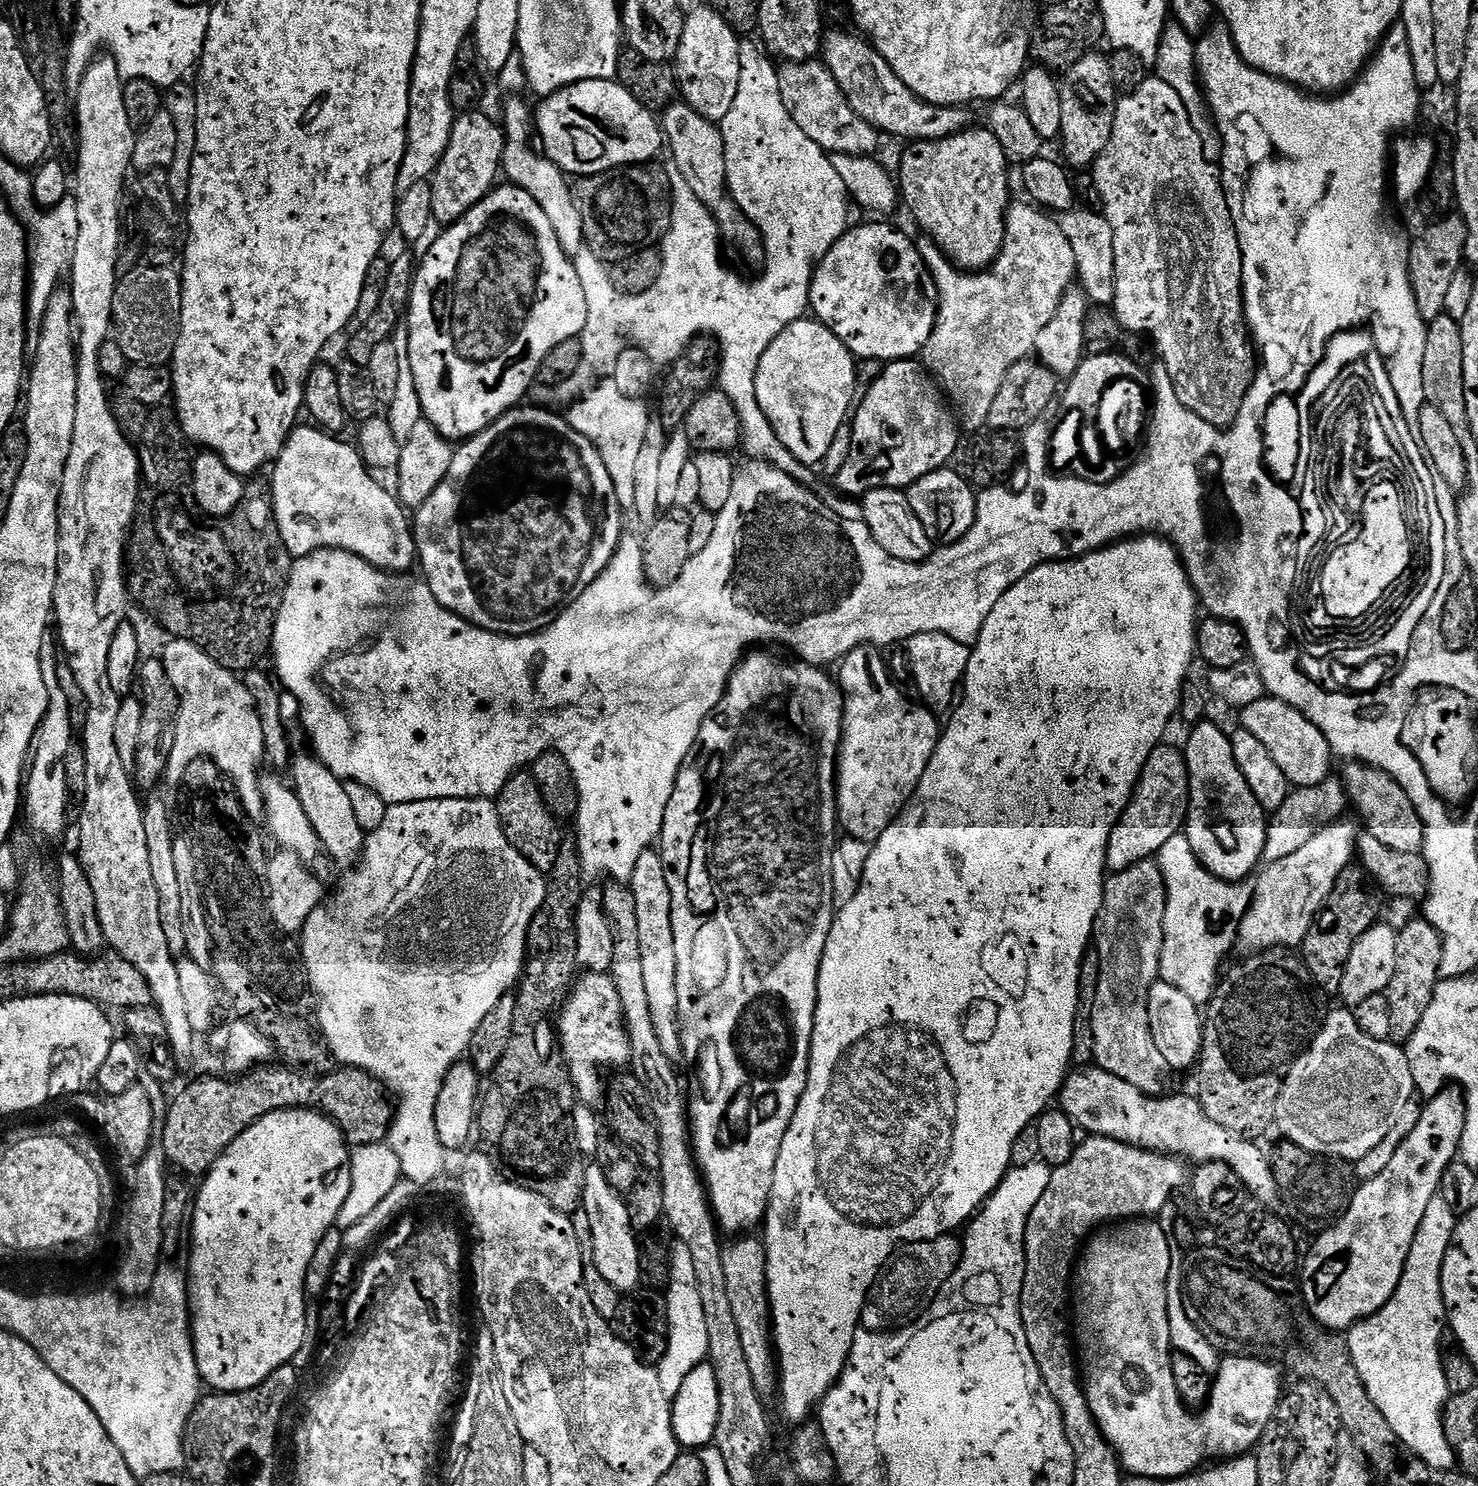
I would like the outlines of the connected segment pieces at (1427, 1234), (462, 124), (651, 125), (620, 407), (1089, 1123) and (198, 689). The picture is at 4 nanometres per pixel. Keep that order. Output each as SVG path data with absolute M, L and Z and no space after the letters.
M1439 1194L1426 1206L1426 1215L1422 1218L1422 1226L1418 1226L1418 1234L1414 1234L1414 1246L1410 1246L1410 1254L1406 1258L1406 1266L1402 1278L1398 1282L1398 1290L1373 1316L1359 1320L1347 1329L1346 1339L1350 1358L1354 1358L1354 1366L1358 1366L1358 1374L1366 1386L1366 1394L1378 1406L1380 1416L1386 1418L1390 1430L1398 1434L1401 1445L1411 1452L1417 1460L1426 1462L1434 1470L1452 1470L1457 1467L1456 1455L1446 1442L1444 1429L1444 1406L1450 1397L1446 1386L1446 1374L1442 1374L1442 1347L1440 1339L1446 1336L1446 1309L1442 1294L1442 1266L1446 1262L1448 1248L1456 1233L1458 1214L1450 1210L1446 1198Z
M477 110L465 112L455 117L450 142L446 146L446 154L430 181L432 193L434 194L432 218L437 225L447 226L462 219L480 199L493 191L494 185L497 183L497 181L495 182L496 175L498 177L501 175L504 158L504 129L497 121L495 124L490 117L483 116L482 113L483 111Z
M616 80L578 82L539 103L534 112L539 147L569 177L600 178L611 168L647 164L665 147L661 121Z
M741 43L738 94L734 98L734 106L730 106L730 114L719 121L718 127L720 137L724 140L728 191L760 232L760 239L764 244L764 273L749 284L742 277L735 276L724 265L724 256L720 253L722 237L716 221L704 218L700 228L695 228L684 221L680 210L673 211L672 229L667 234L668 260L663 280L660 280L659 288L655 288L647 296L622 298L619 291L614 290L611 273L606 268L596 266L592 255L581 250L574 258L578 278L582 278L582 290L586 290L586 326L579 337L582 366L578 366L578 374L574 374L574 378L570 378L570 382L566 382L561 388L543 389L543 403L552 410L568 408L563 409L564 419L595 446L598 454L602 454L602 462L606 462L606 470L610 470L610 482L614 482L614 494L618 494L618 502L624 510L632 510L635 506L634 473L650 415L643 399L632 400L622 396L622 390L618 390L617 383L614 382L614 370L619 355L627 348L643 345L644 336L713 337L720 347L718 388L726 394L726 398L730 398L730 402L734 402L738 410L738 418L742 422L742 452L745 452L745 457L762 460L782 470L782 474L790 474L790 478L794 478L799 484L815 485L817 469L811 464L798 462L798 458L794 458L794 454L790 454L790 450L786 450L786 446L778 442L778 434L774 434L774 428L770 426L766 414L762 414L762 406L758 406L755 382L758 362L762 362L766 346L770 346L770 342L774 342L774 338L778 338L778 334L782 334L782 330L790 326L790 322L805 319L810 308L808 295L816 266L850 227L850 197L838 170L834 170L832 156L824 152L822 146L814 142L814 138L806 138L798 122L790 118L790 110L786 110L782 102L777 65L772 65L769 53L759 43L756 44Z
M1088 1066L1073 1071L1065 1079L1058 1093L1058 1104L1079 1129L1085 1129L1085 1133L1100 1139L1134 1145L1149 1152L1162 1152L1182 1160L1187 1160L1187 1157L1198 1166L1224 1164L1238 1174L1255 1201L1257 1198L1270 1207L1267 1209L1275 1209L1272 1207L1280 1202L1280 1188L1274 1178L1271 1159L1265 1152L1263 1154L1258 1148L1260 1146L1211 1121L1195 1095L1168 1095L1148 1096L1130 1086L1130 1082L1122 1082L1122 1078L1114 1078L1114 1074L1106 1070Z
M189 640L167 641L162 659L174 690L178 690L180 709L178 710L178 738L174 738L174 754L170 754L166 784L172 790L179 789L186 774L186 766L195 760L206 760L217 764L224 775L236 785L236 795L248 819L260 822L265 819L264 795L260 789L262 771L260 763L265 763L262 742L262 722L258 722L258 710L250 690L246 690L243 679L237 673L223 668L206 650L194 646Z

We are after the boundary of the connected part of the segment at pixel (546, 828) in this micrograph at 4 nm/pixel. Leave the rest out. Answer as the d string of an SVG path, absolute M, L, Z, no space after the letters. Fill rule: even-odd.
M517 770L508 779L506 786L502 786L494 803L510 846L514 846L514 850L518 850L518 854L522 854L522 858L526 858L526 862L533 864L539 872L551 872L554 862L558 862L565 833L560 832L561 821L557 820L556 815L546 806L542 790L538 790L538 782L534 782L531 771Z

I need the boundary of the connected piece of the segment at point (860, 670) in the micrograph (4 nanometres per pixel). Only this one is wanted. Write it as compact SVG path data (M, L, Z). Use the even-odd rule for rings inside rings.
M872 646L856 648L844 657L839 665L840 676L838 675L838 683L841 692L844 693L844 735L840 737L840 755L838 757L838 767L836 769L836 810L838 813L838 824L841 829L844 828L856 840L868 840L874 842L886 831L897 816L900 815L904 805L908 799L914 794L914 790L918 786L918 782L922 782L922 774L926 774L926 766L930 762L930 758L936 749L936 743L940 741L940 733L942 731L941 721L936 721L936 716L931 707L921 706L919 703L908 705L908 700L892 685L892 680L888 677L888 668L884 665L884 660L879 656L877 649Z

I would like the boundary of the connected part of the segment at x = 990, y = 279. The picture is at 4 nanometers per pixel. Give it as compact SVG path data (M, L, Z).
M1013 203L1009 207L1004 219L1004 245L996 261L992 263L991 268L986 268L983 272L966 272L957 268L948 259L948 255L932 240L924 238L918 244L920 257L924 260L924 265L928 268L930 275L934 278L936 299L938 301L936 306L936 325L924 347L922 364L934 377L937 385L942 389L943 395L950 401L950 404L950 399L952 399L953 405L951 404L951 407L954 409L963 431L968 434L979 433L987 425L990 406L994 406L994 398L998 398L998 389L1002 386L1002 378L1006 378L1006 374L1010 370L1010 366L1014 366L1014 362L1027 360L1033 355L1038 334L1042 334L1042 330L1046 327L1046 322L1050 322L1050 318L1054 318L1054 310L1058 310L1062 298L1068 292L1069 288L1073 287L1074 281L1077 279L1074 249L1070 246L1070 241L1066 239L1066 234L1062 234L1062 226L1058 226L1056 219L1049 215L1047 211L1041 210L1031 203L1023 203Z

